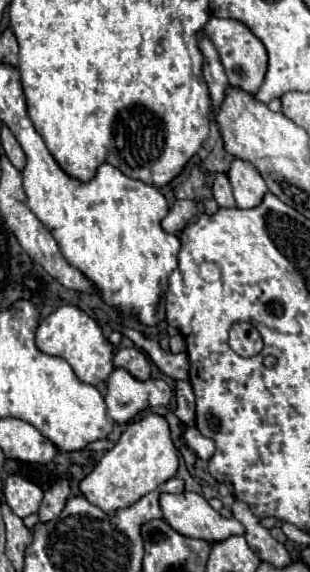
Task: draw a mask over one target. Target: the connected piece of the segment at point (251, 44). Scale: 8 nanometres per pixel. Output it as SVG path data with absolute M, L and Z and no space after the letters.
M210 18L204 28L204 34L212 40L212 44L218 50L230 86L240 88L246 94L256 94L268 72L268 52L266 52L264 44L252 34L252 30L246 24L242 24L240 20Z

